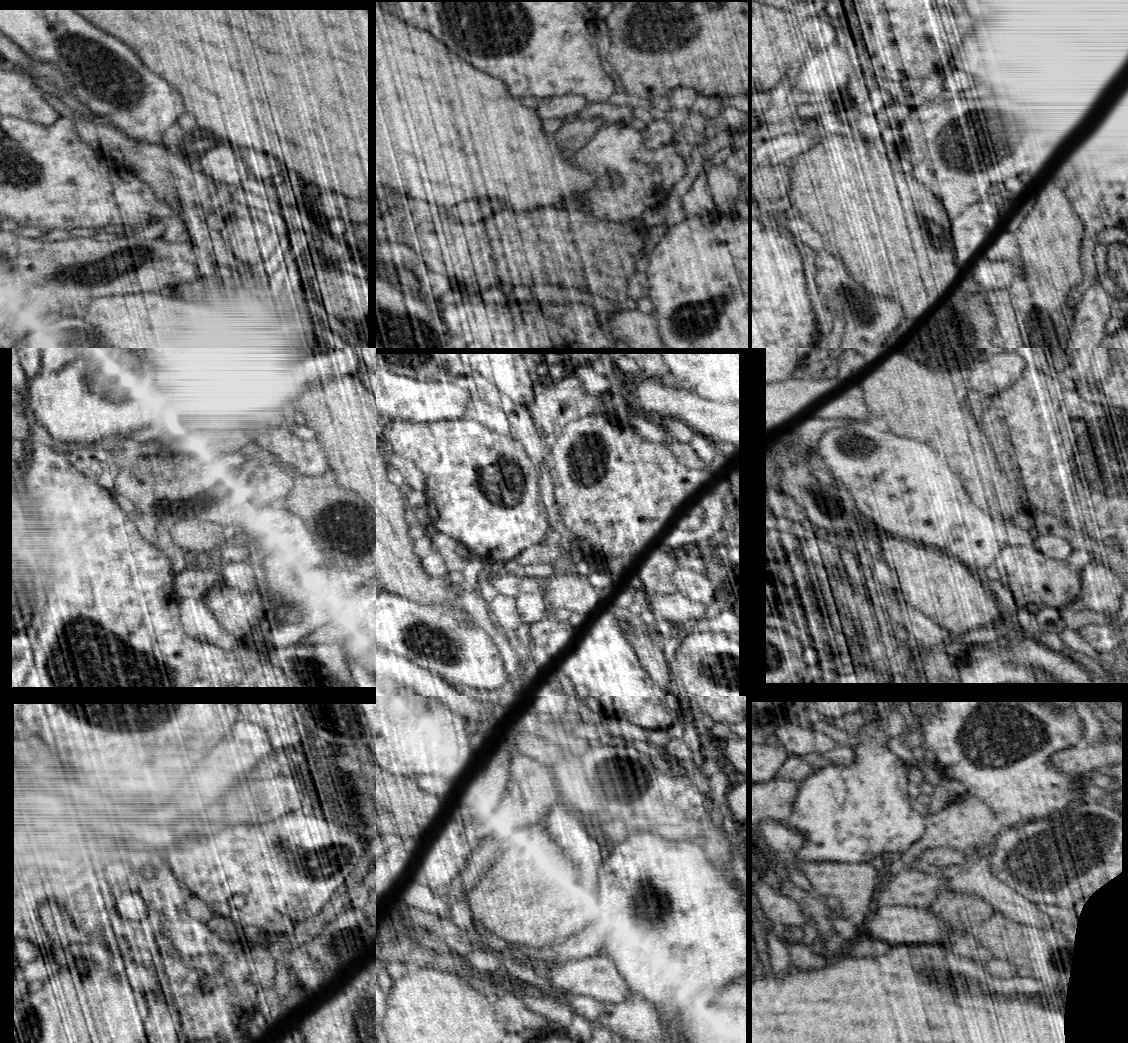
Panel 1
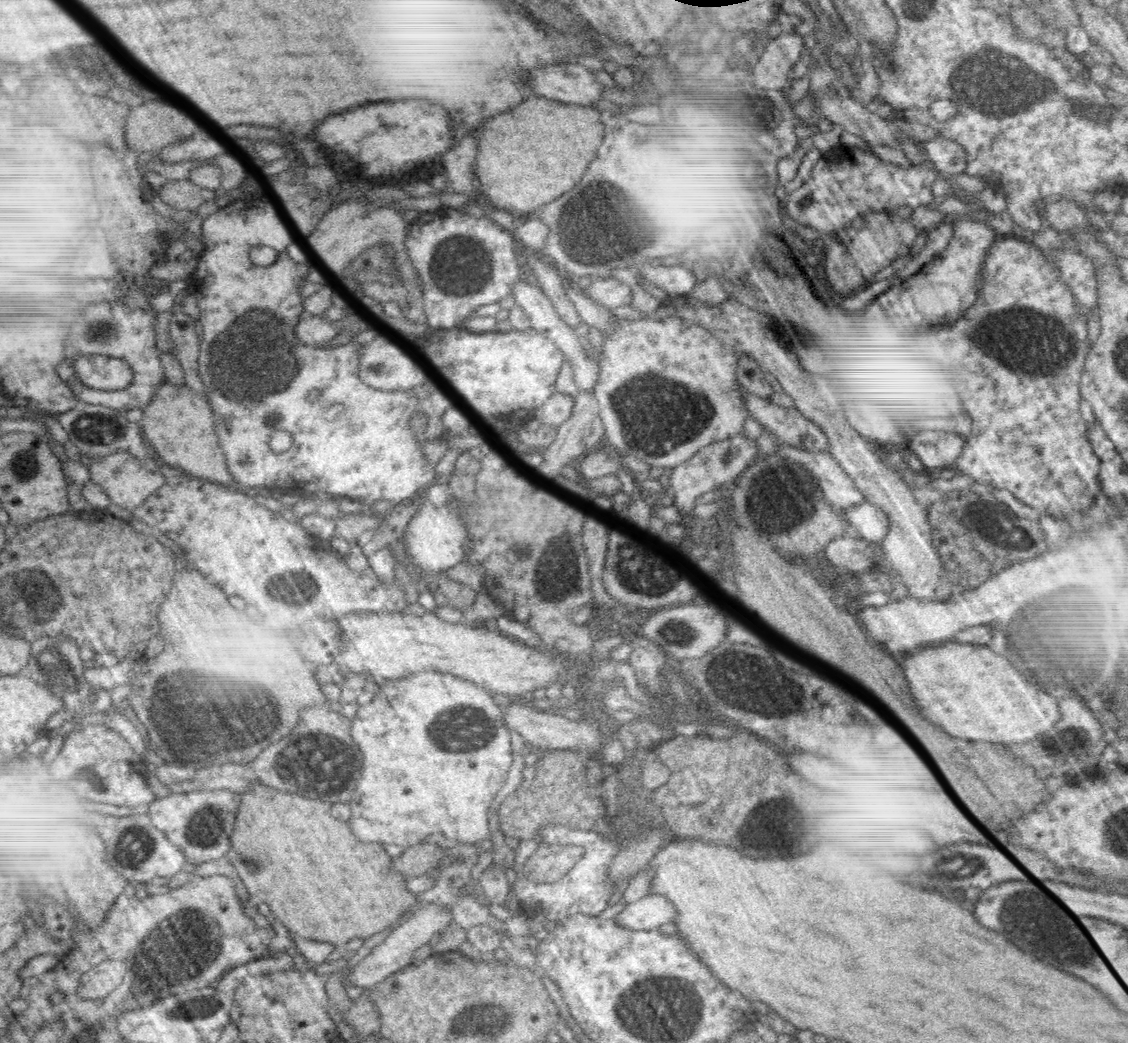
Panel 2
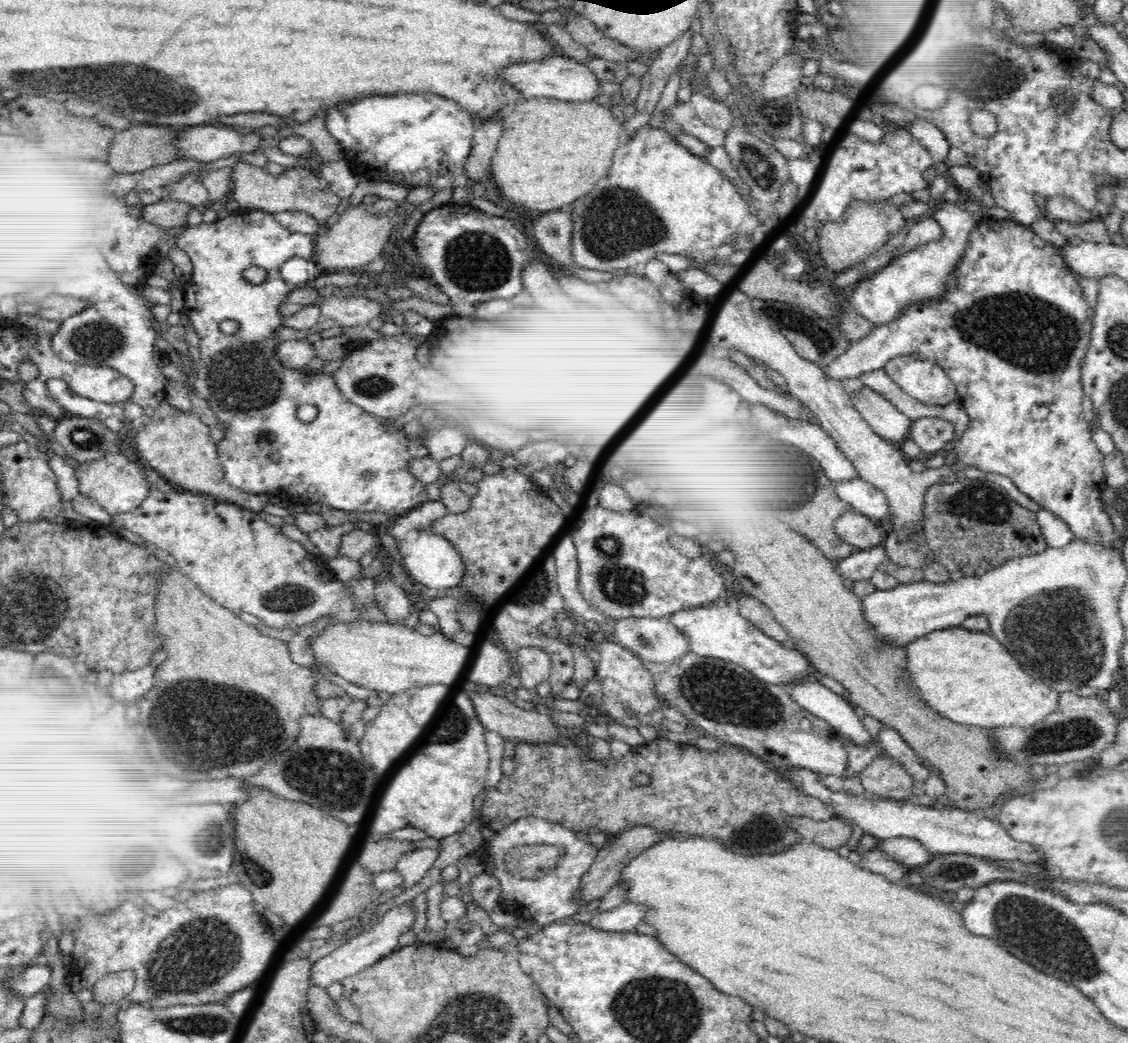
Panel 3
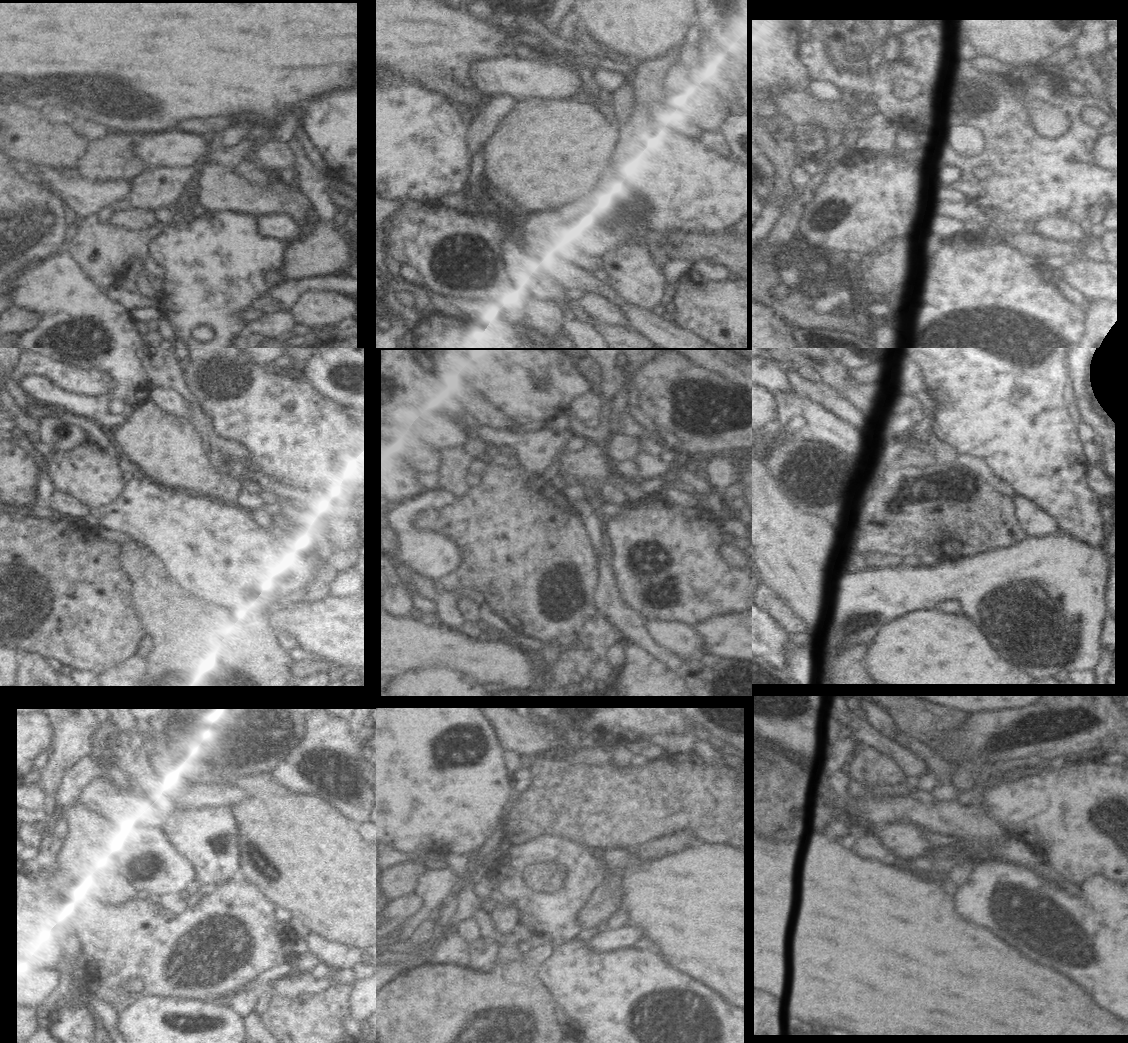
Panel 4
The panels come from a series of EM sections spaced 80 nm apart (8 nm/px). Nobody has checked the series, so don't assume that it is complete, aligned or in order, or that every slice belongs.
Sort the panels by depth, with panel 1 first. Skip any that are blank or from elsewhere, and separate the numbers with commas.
1, 4, 3, 2

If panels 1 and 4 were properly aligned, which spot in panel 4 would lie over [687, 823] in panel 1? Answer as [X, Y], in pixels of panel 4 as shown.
[395, 224]

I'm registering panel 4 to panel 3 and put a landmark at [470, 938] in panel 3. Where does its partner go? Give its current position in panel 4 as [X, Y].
[490, 956]

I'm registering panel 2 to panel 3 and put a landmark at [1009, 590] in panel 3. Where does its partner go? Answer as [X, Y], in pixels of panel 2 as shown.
[1004, 603]

